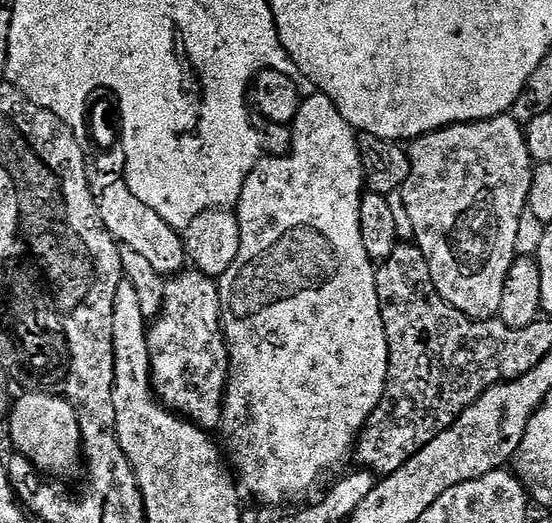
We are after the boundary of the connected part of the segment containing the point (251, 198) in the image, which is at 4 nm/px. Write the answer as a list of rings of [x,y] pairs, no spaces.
[[[315,91],[312,94],[312,97],[307,95],[302,98],[295,120],[289,125],[290,133],[292,130],[291,150],[284,157],[264,156],[253,167],[249,179],[245,179],[245,187],[241,191],[241,199],[237,206],[241,227],[241,251],[229,271],[225,271],[225,275],[218,278],[223,335],[227,339],[227,353],[231,357],[227,394],[223,396],[221,426],[221,433],[227,436],[225,453],[242,488],[246,492],[248,489],[257,500],[264,501],[267,505],[283,505],[286,501],[295,501],[298,497],[305,496],[318,483],[322,473],[329,472],[346,453],[348,456],[352,452],[369,415],[373,415],[373,411],[378,407],[387,384],[389,343],[385,335],[383,313],[379,310],[375,282],[377,265],[365,251],[361,235],[361,199],[365,182],[359,158],[359,137],[356,130],[343,118],[341,111],[337,111],[337,107],[324,93]]]

